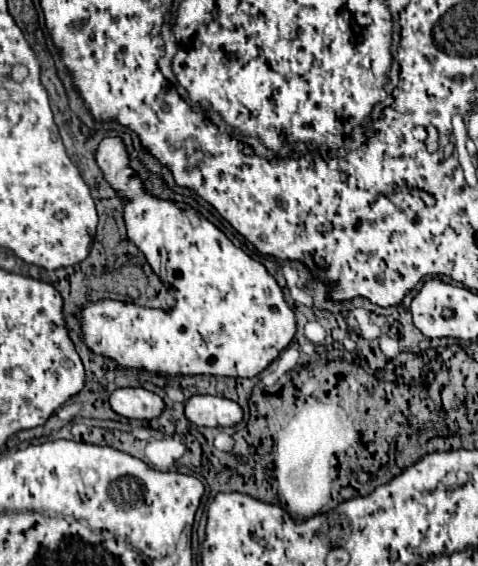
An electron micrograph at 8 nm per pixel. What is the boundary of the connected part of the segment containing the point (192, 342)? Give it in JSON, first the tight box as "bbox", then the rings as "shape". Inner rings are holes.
{"bbox":[76,138,296,378],"shape":[[[104,138],[98,146],[98,152],[96,152],[96,162],[100,166],[100,170],[104,172],[104,178],[112,184],[114,190],[118,190],[122,194],[122,198],[126,200],[124,202],[124,220],[126,220],[126,230],[128,230],[128,238],[144,252],[146,258],[154,258],[154,272],[156,274],[172,274],[172,290],[174,290],[174,298],[176,298],[176,304],[170,308],[170,310],[154,310],[154,308],[142,308],[134,302],[120,302],[120,300],[110,300],[110,298],[102,298],[102,300],[96,300],[96,302],[88,302],[86,306],[80,308],[80,312],[76,314],[76,322],[80,324],[82,328],[82,336],[84,336],[84,342],[86,346],[94,352],[94,354],[100,354],[100,356],[106,356],[110,360],[114,360],[116,364],[120,364],[122,368],[138,368],[138,370],[146,370],[150,374],[158,374],[158,376],[198,376],[198,374],[212,374],[212,376],[234,376],[234,378],[252,378],[256,374],[260,374],[270,362],[274,362],[278,358],[278,354],[290,344],[290,340],[294,338],[294,332],[296,332],[296,318],[294,318],[294,312],[288,308],[288,304],[284,302],[284,296],[282,296],[282,290],[280,286],[276,284],[276,280],[266,272],[266,268],[252,260],[248,254],[244,254],[240,248],[236,248],[224,232],[220,232],[214,224],[210,224],[204,216],[196,214],[194,210],[186,210],[186,208],[180,208],[172,202],[166,202],[166,200],[158,200],[154,196],[148,196],[142,186],[140,186],[140,180],[132,176],[130,168],[128,168],[128,156],[124,152],[124,144],[120,138]],[[162,254],[168,254],[168,260],[166,260],[166,266],[162,266]],[[266,290],[272,292],[272,296],[266,296]]]}

